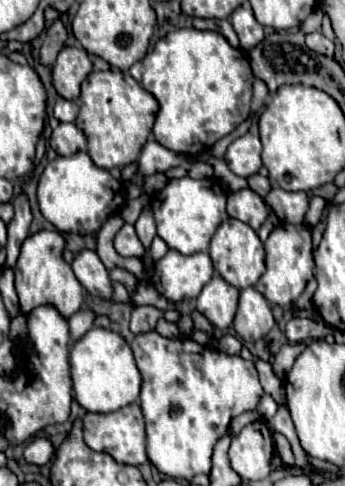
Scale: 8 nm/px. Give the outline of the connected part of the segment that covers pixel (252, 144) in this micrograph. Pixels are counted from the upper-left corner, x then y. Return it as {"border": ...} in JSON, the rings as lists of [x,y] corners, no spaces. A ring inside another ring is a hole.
{"border":[[[246,132],[244,136],[236,138],[228,150],[226,150],[226,164],[228,168],[242,178],[248,178],[252,174],[256,174],[262,166],[260,162],[260,138],[252,132]]]}

